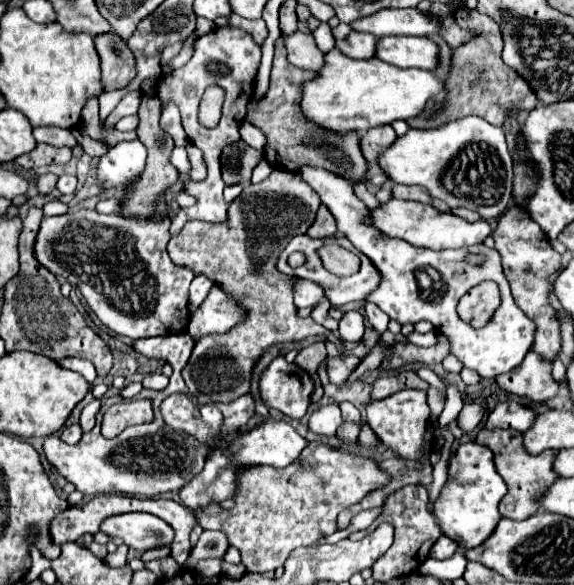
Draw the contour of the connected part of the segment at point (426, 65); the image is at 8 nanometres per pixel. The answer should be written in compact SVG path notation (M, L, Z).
M381 37L377 41L375 57L387 61L397 67L417 67L417 69L433 69L437 65L439 49L427 37Z

